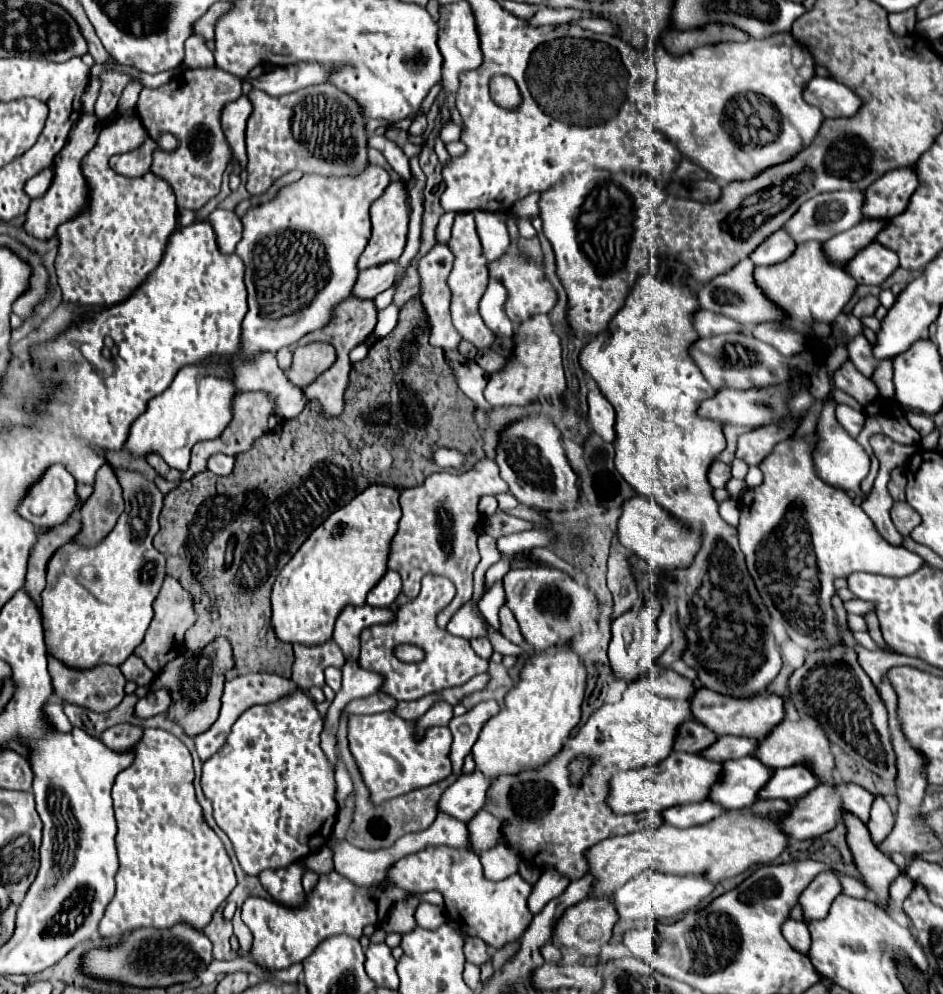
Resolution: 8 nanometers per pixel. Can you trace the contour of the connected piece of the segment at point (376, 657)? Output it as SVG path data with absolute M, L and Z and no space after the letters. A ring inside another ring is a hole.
M426 575L422 579L420 595L398 607L394 613L394 621L384 625L372 625L362 633L362 649L358 663L362 669L378 673L384 677L380 687L382 693L388 693L396 701L416 701L424 695L438 693L450 687L464 685L470 677L488 671L488 661L478 657L470 645L470 641L462 637L454 637L444 629L438 629L436 615L450 605L456 595L456 587L450 579L440 575ZM398 645L416 645L424 651L424 659L420 663L406 663L394 655Z

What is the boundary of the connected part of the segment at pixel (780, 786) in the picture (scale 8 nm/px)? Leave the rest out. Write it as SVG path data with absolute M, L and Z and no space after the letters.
M792 765L774 771L772 779L760 791L762 799L800 799L818 787L818 777L808 765Z

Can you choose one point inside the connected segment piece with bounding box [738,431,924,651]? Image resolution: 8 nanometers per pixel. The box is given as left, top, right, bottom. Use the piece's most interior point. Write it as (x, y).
(798, 534)

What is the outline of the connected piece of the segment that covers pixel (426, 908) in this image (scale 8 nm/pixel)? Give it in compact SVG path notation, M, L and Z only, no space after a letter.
M422 901L416 907L414 919L416 919L418 927L422 927L422 929L438 929L446 921L446 911L444 911L444 907L436 907L436 905Z

